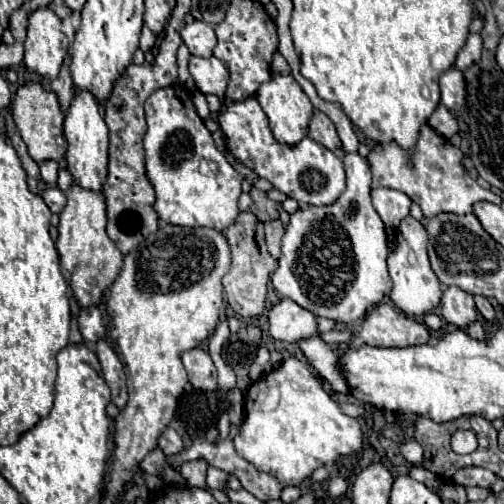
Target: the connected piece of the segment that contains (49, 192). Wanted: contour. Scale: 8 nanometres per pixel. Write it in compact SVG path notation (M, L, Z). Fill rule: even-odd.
M47 188L43 192L43 200L51 208L51 212L55 212L55 214L59 214L65 208L65 202L67 202L65 194L59 188Z

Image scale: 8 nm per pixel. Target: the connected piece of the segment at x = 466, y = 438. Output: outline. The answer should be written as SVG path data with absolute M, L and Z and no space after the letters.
M457 430L453 434L453 440L451 440L451 446L457 454L469 454L477 448L477 438L471 430Z

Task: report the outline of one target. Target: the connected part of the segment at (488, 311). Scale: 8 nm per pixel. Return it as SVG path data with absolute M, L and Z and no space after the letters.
M475 296L475 304L477 304L477 310L481 312L481 316L485 318L485 320L493 320L495 318L495 310L493 310L493 306L489 304L489 300L485 298L485 296Z

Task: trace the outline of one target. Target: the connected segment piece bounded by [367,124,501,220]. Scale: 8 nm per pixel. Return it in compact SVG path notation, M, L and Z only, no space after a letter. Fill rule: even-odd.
M423 124L419 130L419 138L413 150L403 150L395 142L375 144L367 156L373 170L373 186L385 186L407 194L413 202L417 202L425 214L425 220L435 218L441 212L453 214L469 214L473 204L479 200L487 200L493 204L501 204L501 198L491 190L481 188L465 170L463 154L449 140L439 136L429 124Z

